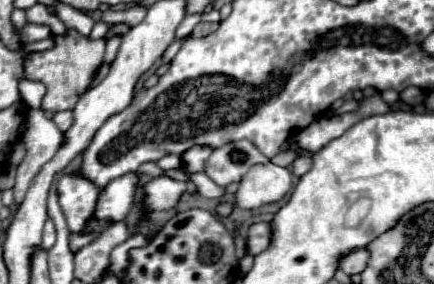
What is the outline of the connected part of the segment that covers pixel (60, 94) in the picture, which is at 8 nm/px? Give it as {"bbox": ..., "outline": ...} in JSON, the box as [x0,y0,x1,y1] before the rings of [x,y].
{"bbox":[24,29,104,111],"outline":[[[68,29],[64,35],[54,35],[54,47],[46,51],[32,51],[24,57],[24,75],[30,81],[40,81],[46,85],[46,95],[42,99],[44,111],[64,111],[74,109],[78,99],[90,89],[96,79],[100,67],[104,65],[104,39],[90,39],[78,33],[76,29]]]}

